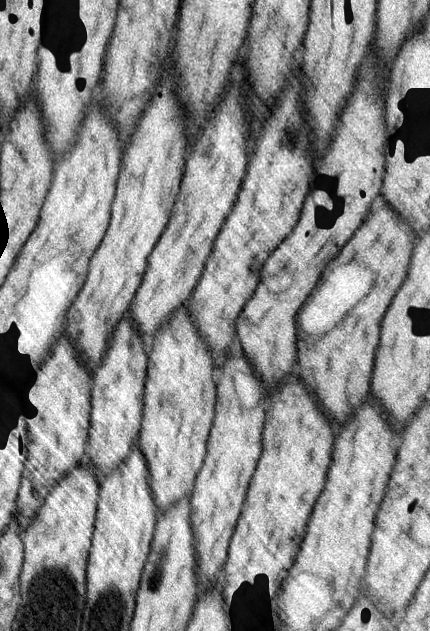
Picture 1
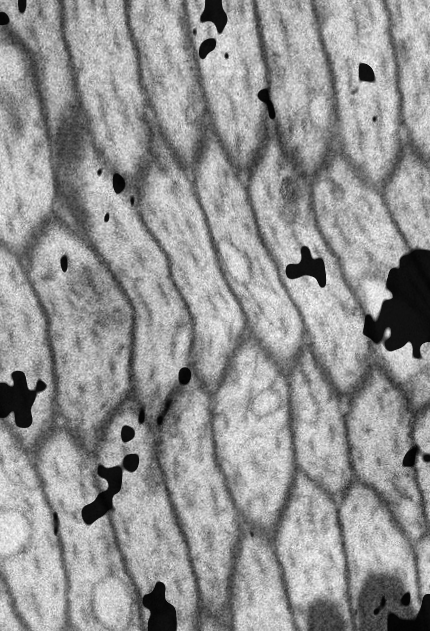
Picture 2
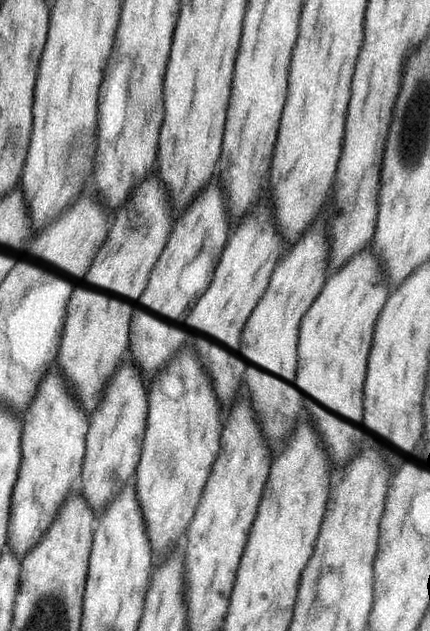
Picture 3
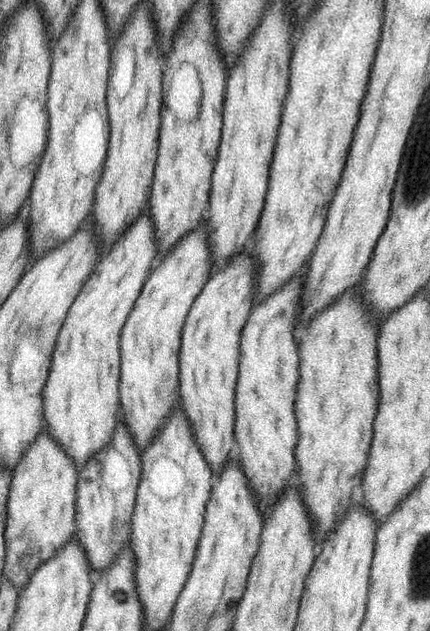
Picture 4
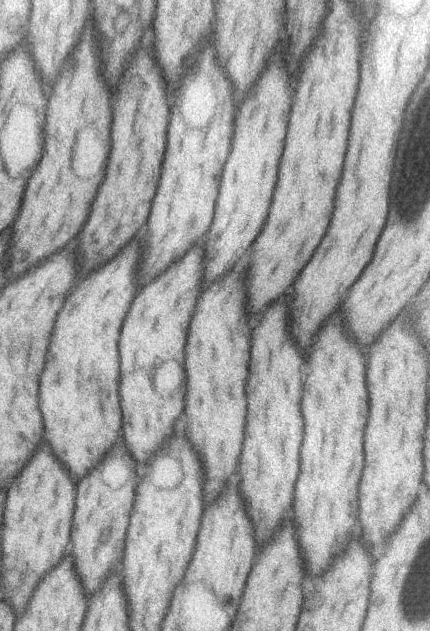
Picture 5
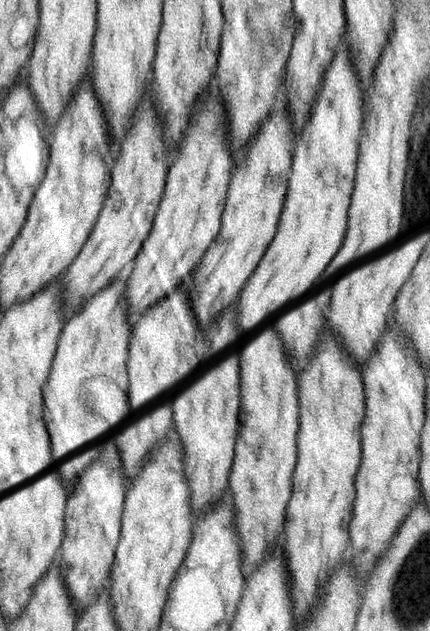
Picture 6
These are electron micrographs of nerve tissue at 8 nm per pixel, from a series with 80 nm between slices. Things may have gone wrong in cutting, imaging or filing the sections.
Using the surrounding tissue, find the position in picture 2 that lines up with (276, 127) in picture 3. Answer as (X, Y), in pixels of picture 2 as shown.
(152, 114)

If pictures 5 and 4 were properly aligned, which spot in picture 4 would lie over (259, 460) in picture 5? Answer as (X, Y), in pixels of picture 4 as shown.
(256, 462)

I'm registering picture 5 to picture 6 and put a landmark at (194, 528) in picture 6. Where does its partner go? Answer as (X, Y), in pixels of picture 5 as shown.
(200, 540)

